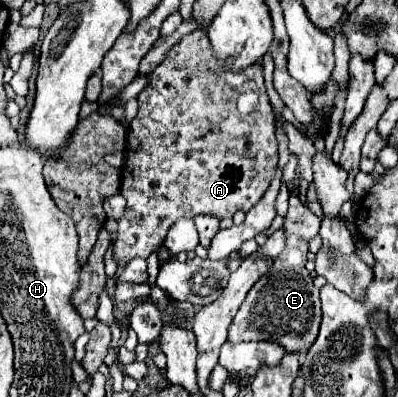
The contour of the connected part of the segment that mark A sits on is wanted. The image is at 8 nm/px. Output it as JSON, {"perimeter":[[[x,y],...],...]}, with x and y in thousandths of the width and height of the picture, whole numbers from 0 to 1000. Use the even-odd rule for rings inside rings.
{"perimeter":[[[492,76],[472,91],[462,91],[462,101],[452,111],[442,111],[442,121],[432,121],[432,131],[422,131],[422,146],[412,146],[407,161],[392,166],[392,176],[377,186],[377,212],[347,237],[347,257],[352,257],[352,272],[347,272],[347,287],[342,297],[327,307],[327,322],[322,322],[322,353],[317,353],[317,408],[307,418],[307,494],[317,499],[317,534],[312,544],[302,549],[296,559],[296,599],[291,599],[291,615],[286,615],[286,640],[296,650],[372,650],[387,630],[397,630],[397,620],[412,610],[412,594],[422,584],[422,574],[447,554],[447,549],[487,549],[487,544],[503,544],[503,539],[528,539],[528,544],[543,544],[543,549],[578,549],[588,544],[598,529],[608,534],[623,534],[668,484],[678,453],[683,453],[683,433],[693,428],[693,413],[698,413],[698,358],[693,358],[693,343],[688,343],[688,287],[683,287],[683,267],[678,267],[678,252],[668,242],[668,217],[663,217],[663,191],[658,191],[658,161],[628,161],[623,171],[608,171],[603,181],[583,181],[573,166],[543,156],[538,136],[533,136],[533,116],[528,116],[528,101],[518,91],[513,76]],[[623,227],[638,227],[648,232],[653,242],[653,267],[648,267],[648,282],[638,287],[603,287],[593,277],[593,252],[608,232],[623,232]]]}

